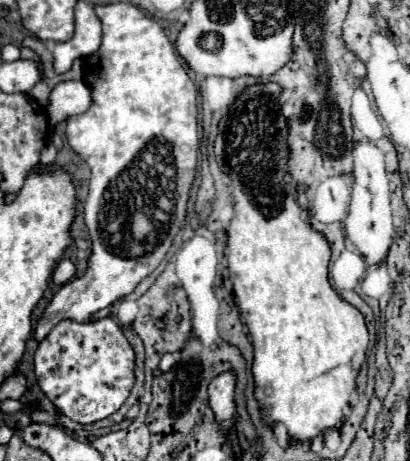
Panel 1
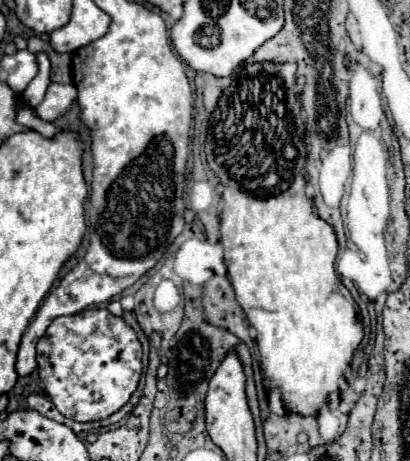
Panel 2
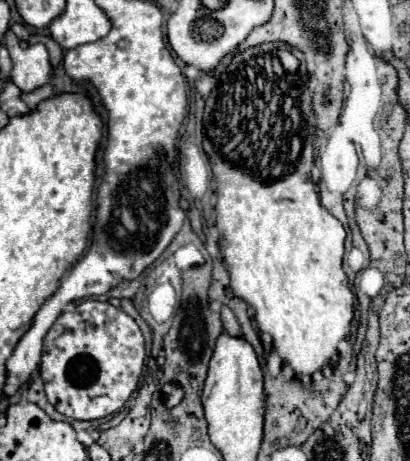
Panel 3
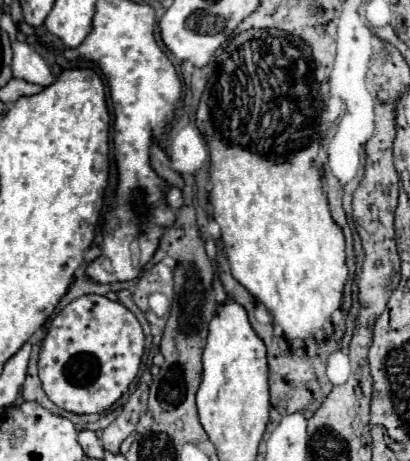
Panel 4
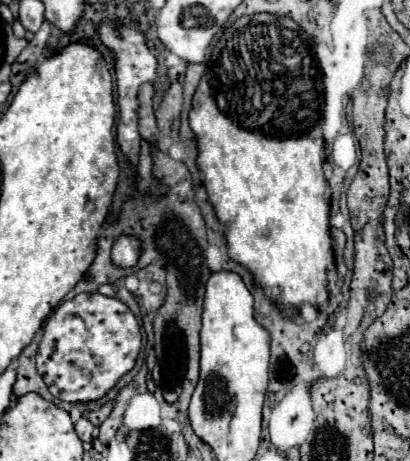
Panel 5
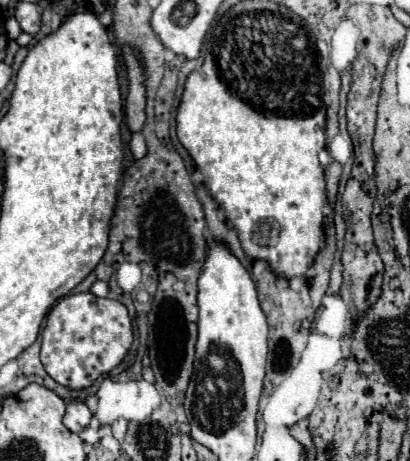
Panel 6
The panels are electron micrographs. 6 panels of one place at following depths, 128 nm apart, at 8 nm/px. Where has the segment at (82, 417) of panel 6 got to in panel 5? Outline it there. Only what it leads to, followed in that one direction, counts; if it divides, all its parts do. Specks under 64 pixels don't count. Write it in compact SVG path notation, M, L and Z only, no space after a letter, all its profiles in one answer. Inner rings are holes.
M86 418L78 420L78 424L76 424L74 428L76 428L78 438L80 438L84 444L90 444L90 442L92 442L92 430L94 430L94 426L92 426Z

